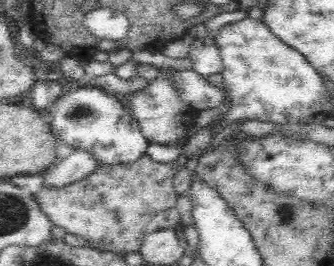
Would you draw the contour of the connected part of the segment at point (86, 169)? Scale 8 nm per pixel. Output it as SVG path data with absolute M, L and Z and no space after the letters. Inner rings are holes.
M75 150L64 160L57 160L55 164L55 171L43 178L45 189L68 188L80 181L87 180L99 168L95 157L82 150Z

